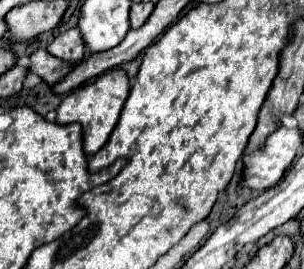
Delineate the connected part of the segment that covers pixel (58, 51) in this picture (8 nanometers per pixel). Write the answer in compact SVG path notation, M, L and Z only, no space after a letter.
M71 28L67 32L61 32L49 46L47 52L53 56L65 60L65 62L79 62L85 54L83 36L79 34L79 28Z

